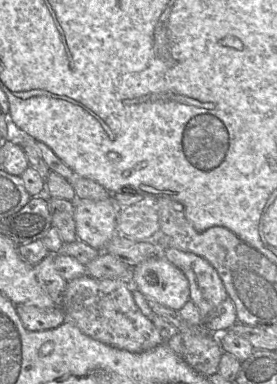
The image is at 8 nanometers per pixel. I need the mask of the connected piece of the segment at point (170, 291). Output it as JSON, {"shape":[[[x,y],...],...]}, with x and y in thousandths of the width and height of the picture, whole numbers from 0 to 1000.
{"shape":[[[592,669],[538,672],[480,695],[477,745],[527,776],[646,810],[686,781],[664,711]]]}

